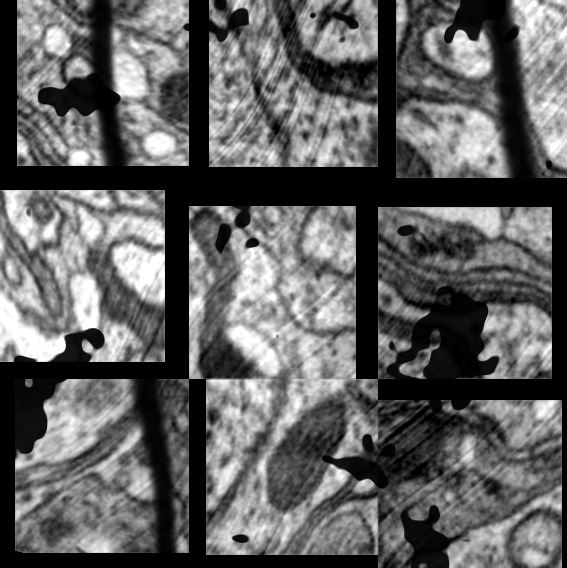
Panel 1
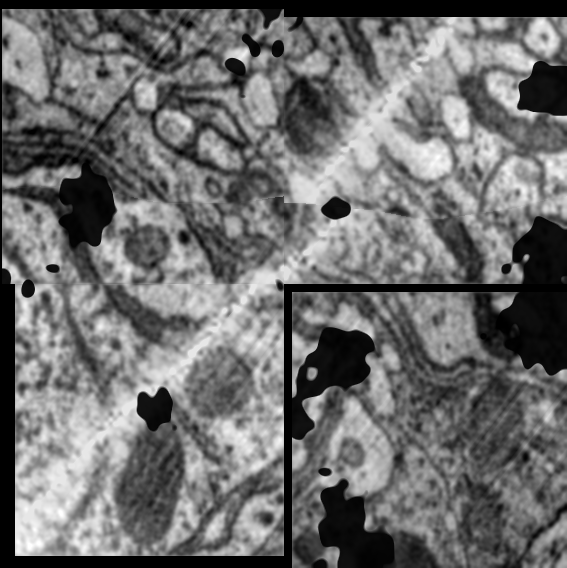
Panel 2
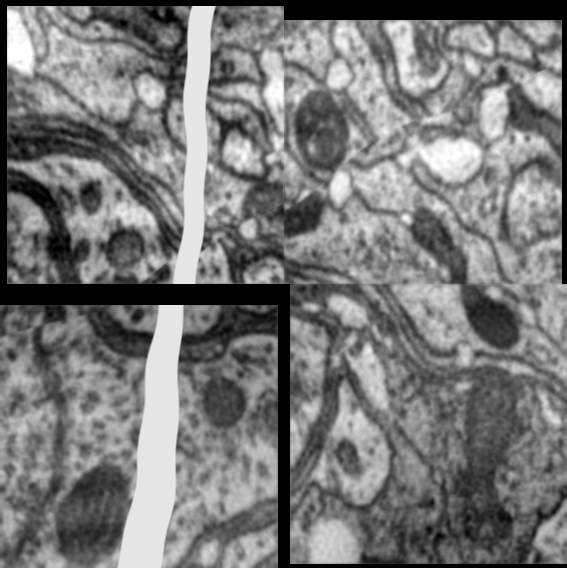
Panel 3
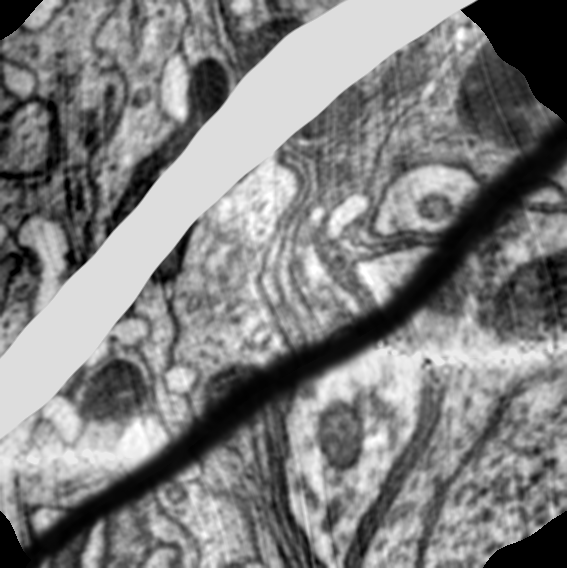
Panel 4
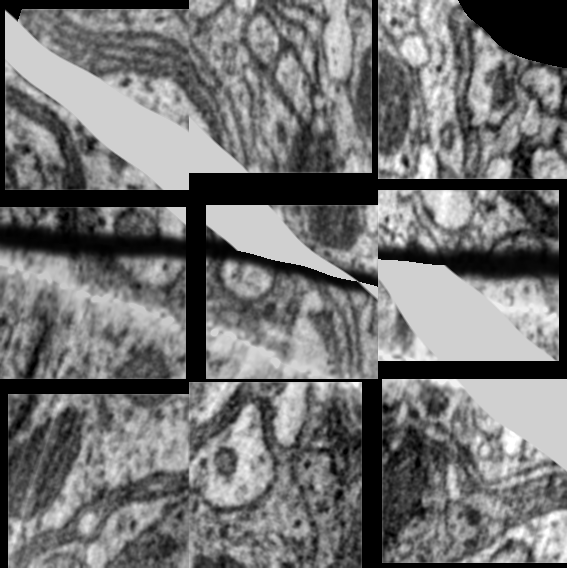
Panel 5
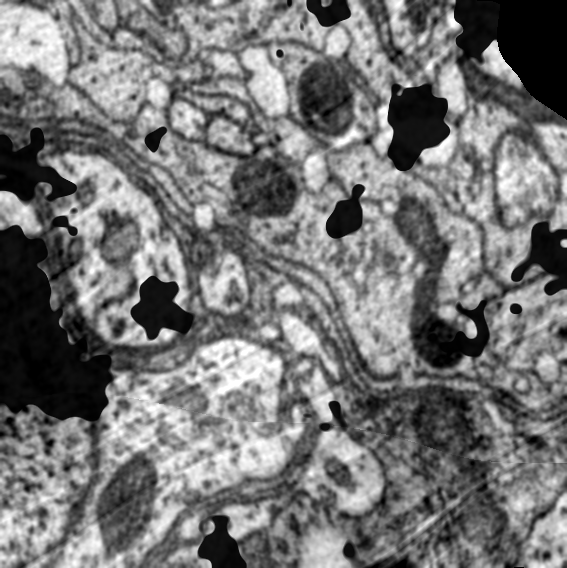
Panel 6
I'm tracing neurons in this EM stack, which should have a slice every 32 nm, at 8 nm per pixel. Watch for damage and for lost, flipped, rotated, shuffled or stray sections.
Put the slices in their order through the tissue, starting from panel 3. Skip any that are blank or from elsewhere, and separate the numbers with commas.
3, 6, 5, 1, 2, 4

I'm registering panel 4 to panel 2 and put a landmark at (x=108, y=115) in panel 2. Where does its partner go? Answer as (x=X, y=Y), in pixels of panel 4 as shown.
(x=233, y=493)

